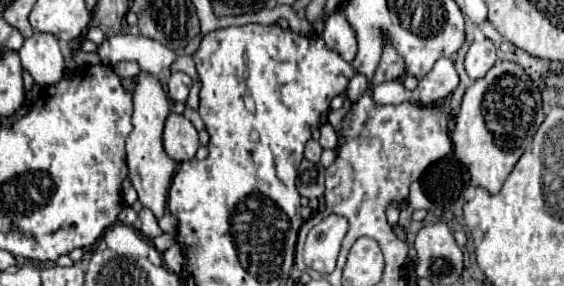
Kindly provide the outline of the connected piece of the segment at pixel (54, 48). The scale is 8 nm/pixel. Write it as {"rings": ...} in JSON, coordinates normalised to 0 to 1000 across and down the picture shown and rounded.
{"rings":[[[60,115],[43,143],[32,178],[39,206],[39,234],[60,269],[71,304],[85,304],[103,290],[113,262],[113,192],[106,178],[99,122],[89,115]]]}

